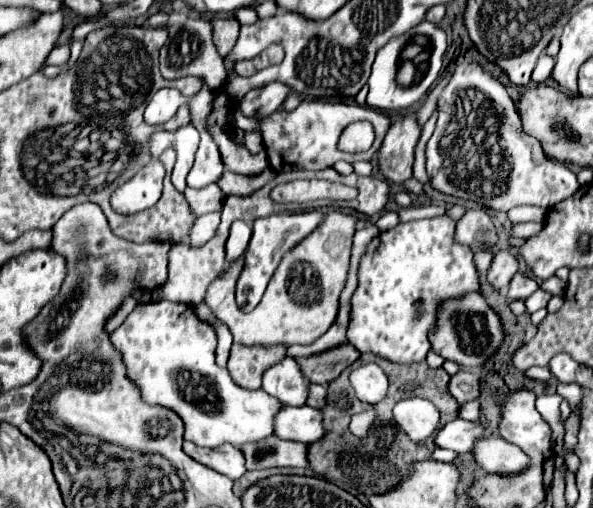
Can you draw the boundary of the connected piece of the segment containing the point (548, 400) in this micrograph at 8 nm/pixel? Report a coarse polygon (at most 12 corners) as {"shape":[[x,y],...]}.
{"shape":[[539,396],[537,410],[551,426],[551,450],[561,456],[565,420],[561,396]]}

